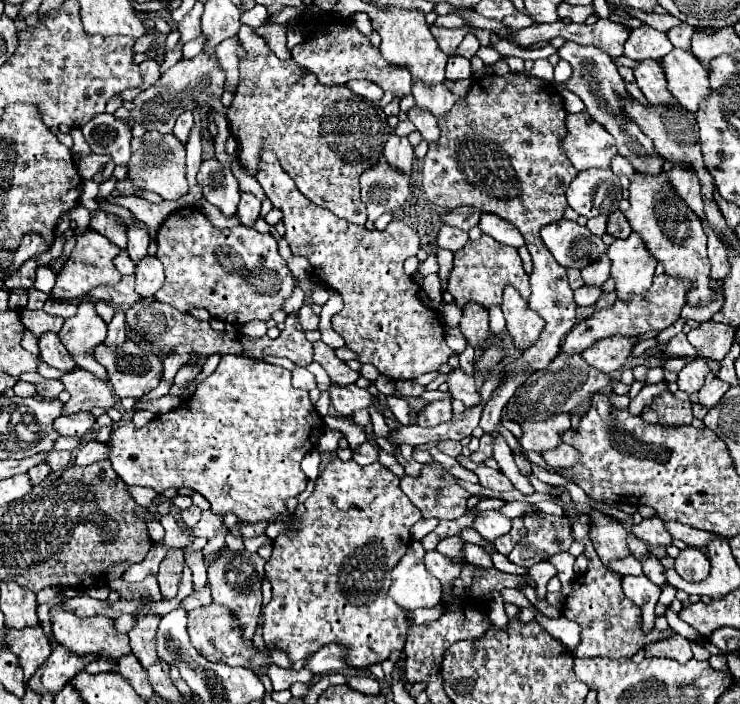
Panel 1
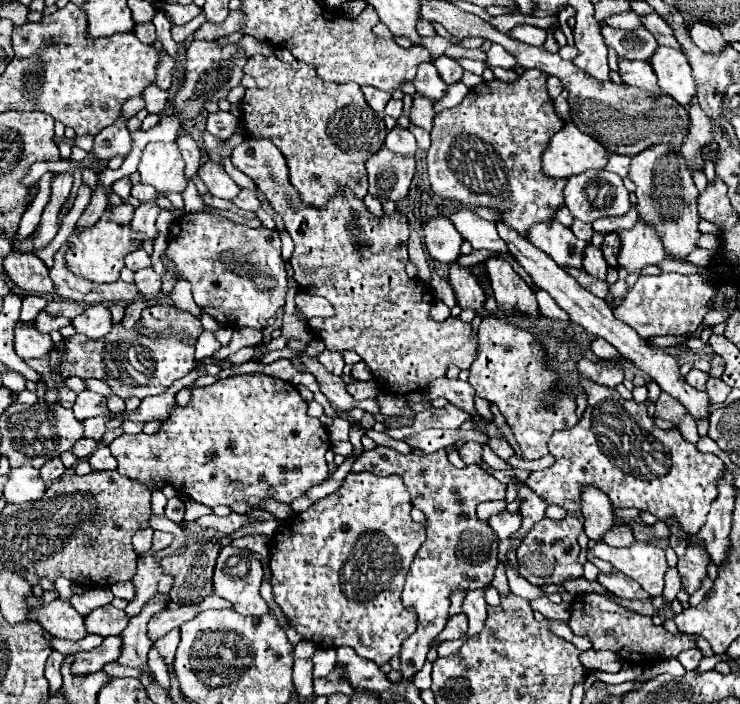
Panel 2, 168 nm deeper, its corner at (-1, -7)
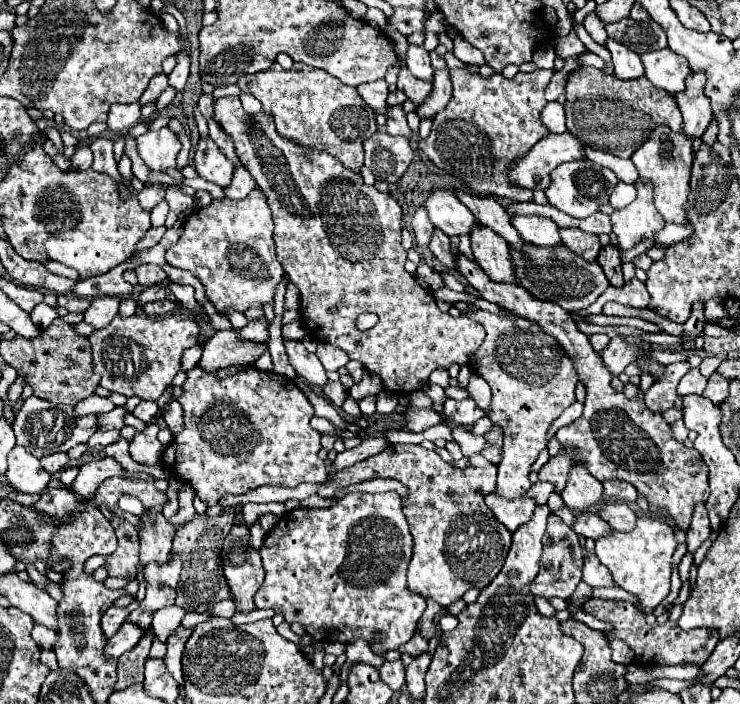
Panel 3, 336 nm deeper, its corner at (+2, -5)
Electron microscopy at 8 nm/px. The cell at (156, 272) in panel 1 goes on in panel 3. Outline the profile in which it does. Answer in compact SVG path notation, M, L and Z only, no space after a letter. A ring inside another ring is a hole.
M143 264L135 272L137 272L137 282L143 288L155 286L155 284L159 284L159 282L163 282L167 278L165 272L159 266L155 266L155 264Z

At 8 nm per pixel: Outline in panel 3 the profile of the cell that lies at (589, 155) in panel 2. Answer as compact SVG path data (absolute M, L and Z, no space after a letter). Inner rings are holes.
M569 132L547 134L513 168L509 180L521 188L545 190L551 184L551 172L571 160L585 160L583 144Z

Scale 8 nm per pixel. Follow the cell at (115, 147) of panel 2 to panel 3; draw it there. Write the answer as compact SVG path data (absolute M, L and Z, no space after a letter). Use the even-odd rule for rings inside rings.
M139 102L133 104L113 104L107 118L107 130L111 134L125 134L131 126L141 120L141 106Z

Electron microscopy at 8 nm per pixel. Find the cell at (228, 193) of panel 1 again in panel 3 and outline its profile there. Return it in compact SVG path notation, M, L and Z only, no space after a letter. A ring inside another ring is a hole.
M211 138L199 140L199 146L193 158L193 166L197 168L201 178L221 188L227 188L233 178L233 164L221 154L221 150L215 146Z

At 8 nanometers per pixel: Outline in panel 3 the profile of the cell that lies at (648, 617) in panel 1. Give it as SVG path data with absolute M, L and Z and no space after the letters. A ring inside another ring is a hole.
M583 552L583 556L585 556L585 562L583 562L583 580L589 586L593 586L593 588L601 588L601 586L611 588L611 586L617 586L613 576L611 576L611 572L597 560L595 554Z

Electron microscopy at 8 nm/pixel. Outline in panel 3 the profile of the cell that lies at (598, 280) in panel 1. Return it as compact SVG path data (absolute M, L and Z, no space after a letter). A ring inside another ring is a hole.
M563 228L561 230L561 240L571 252L581 256L583 260L597 262L601 244L599 244L599 238L595 234L585 234L577 228Z

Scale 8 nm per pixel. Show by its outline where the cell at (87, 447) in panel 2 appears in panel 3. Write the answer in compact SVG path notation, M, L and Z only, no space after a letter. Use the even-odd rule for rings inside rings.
M97 430L89 440L87 440L87 446L89 448L95 448L95 446L109 446L113 442L117 442L119 438L119 432L113 430L113 432L103 432L103 430Z

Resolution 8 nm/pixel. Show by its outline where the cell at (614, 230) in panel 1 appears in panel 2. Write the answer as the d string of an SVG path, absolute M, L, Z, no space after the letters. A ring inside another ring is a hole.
M616 232L606 234L604 244L602 244L602 252L604 252L604 258L606 258L608 266L618 268L618 266L616 266L616 258L618 258L618 252L620 252L620 238L618 238Z

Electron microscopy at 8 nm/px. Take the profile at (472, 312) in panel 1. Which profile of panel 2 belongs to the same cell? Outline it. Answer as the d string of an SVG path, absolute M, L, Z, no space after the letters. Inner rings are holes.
M452 262L448 282L454 288L454 294L458 298L460 308L472 308L476 312L482 312L482 308L484 308L484 292L482 292L482 288L478 284L478 278L468 268L462 268L456 262Z

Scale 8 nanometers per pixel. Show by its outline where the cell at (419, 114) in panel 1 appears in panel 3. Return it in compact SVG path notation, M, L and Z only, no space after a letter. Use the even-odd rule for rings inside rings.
M401 68L397 78L397 88L407 96L407 100L411 100L419 108L425 102L425 98L429 98L433 84L417 80L413 74L409 74L407 68Z

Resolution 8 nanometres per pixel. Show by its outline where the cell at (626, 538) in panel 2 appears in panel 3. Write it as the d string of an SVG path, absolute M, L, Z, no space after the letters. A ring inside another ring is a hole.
M589 512L577 516L577 522L573 524L573 530L577 534L583 534L585 538L593 538L593 540L609 536L609 532L613 532L609 522L605 522L603 518L599 518L595 514L589 514Z

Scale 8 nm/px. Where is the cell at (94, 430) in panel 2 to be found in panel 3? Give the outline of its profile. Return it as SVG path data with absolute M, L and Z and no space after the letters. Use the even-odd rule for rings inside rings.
M117 406L105 414L97 414L97 428L99 430L121 430L125 414L127 410L123 406Z

